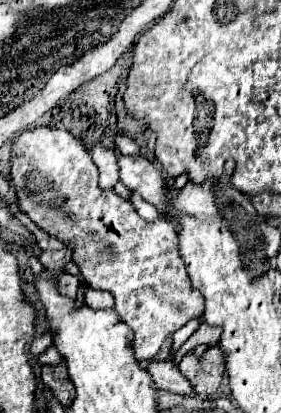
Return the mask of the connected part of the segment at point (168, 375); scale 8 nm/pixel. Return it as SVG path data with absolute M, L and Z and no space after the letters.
M172 360L150 362L150 366L146 370L154 378L156 388L166 390L166 392L174 392L174 394L194 394L196 396L188 378L178 370L178 366L172 364Z

